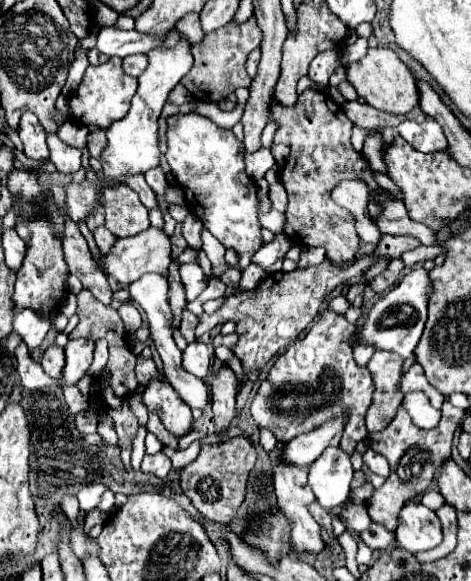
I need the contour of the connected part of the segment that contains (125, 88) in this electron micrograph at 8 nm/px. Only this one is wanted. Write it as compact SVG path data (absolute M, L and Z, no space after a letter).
M111 57L103 65L97 65L97 67L89 65L87 67L81 85L69 97L69 111L71 111L75 123L109 127L113 121L119 121L127 115L135 91L137 91L137 79L131 75L125 75L125 71L121 69L121 59Z

